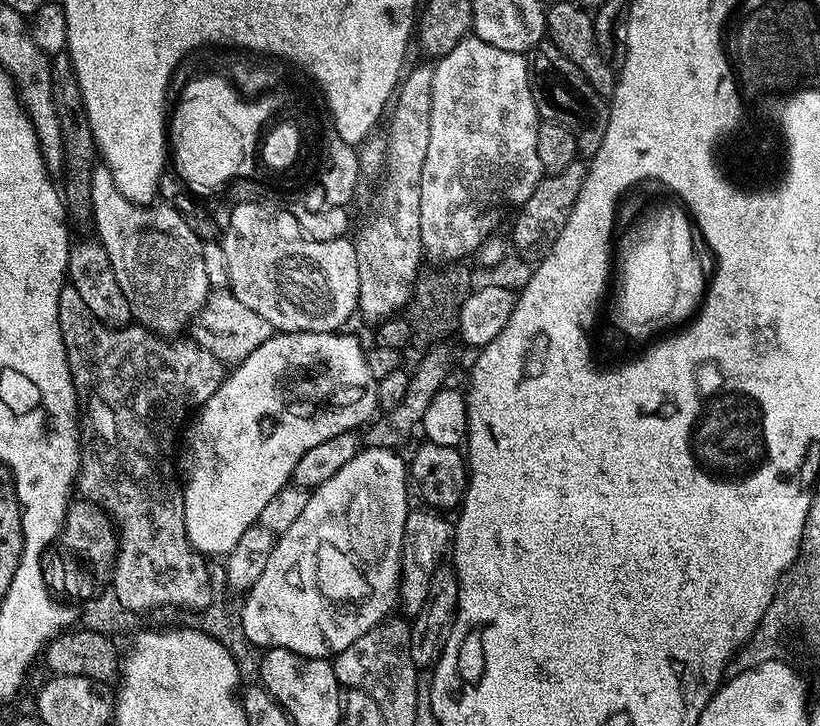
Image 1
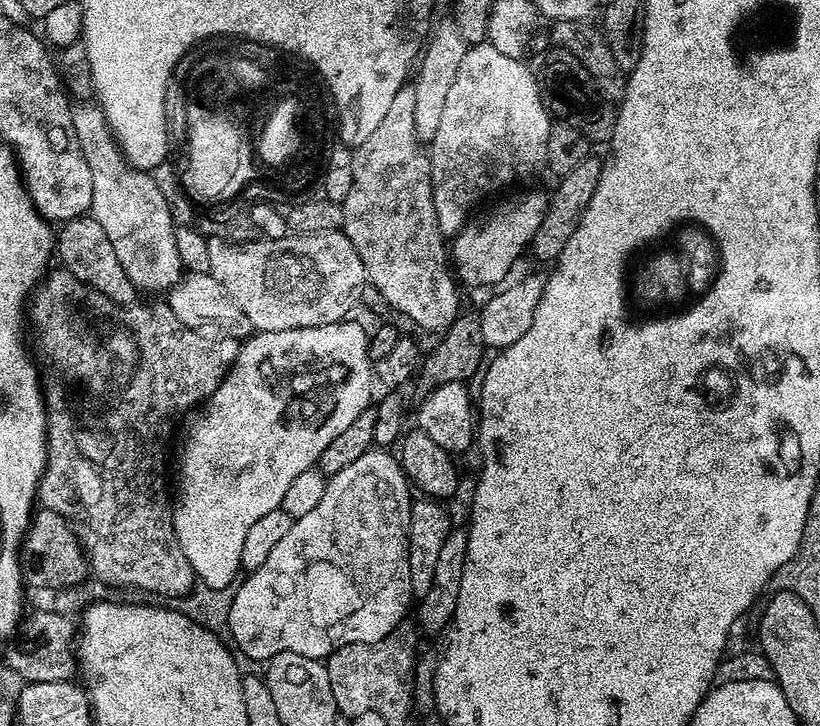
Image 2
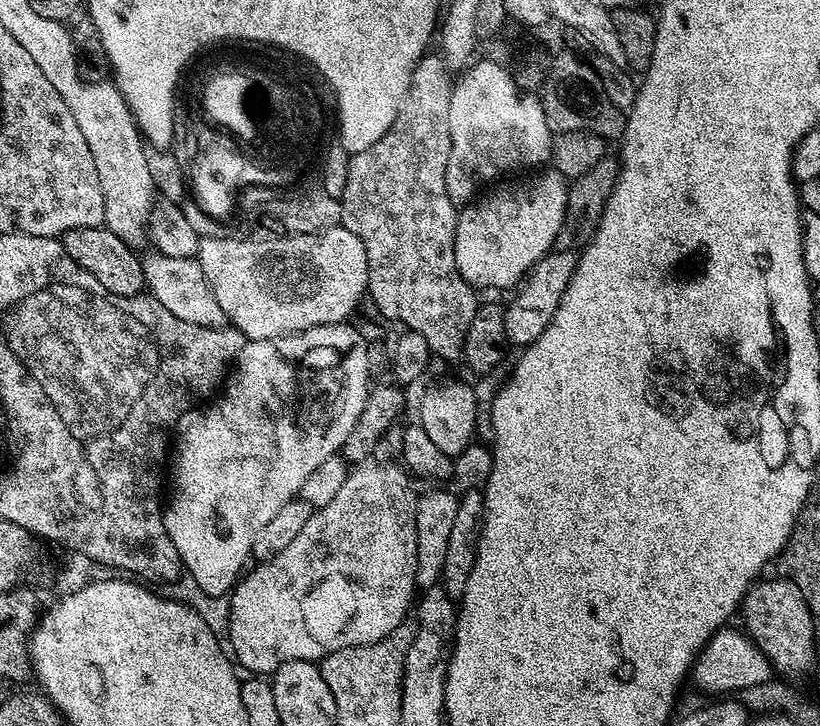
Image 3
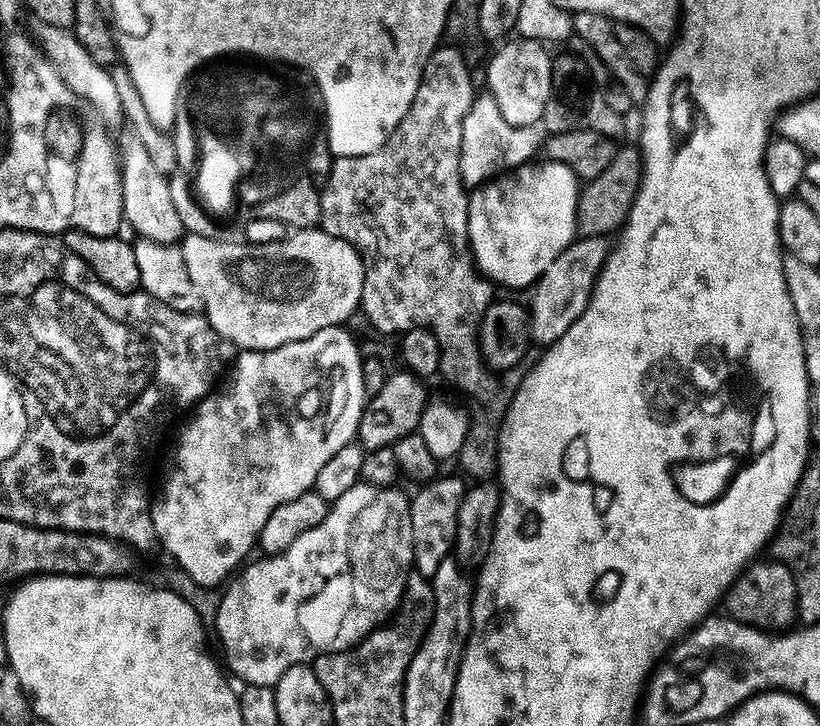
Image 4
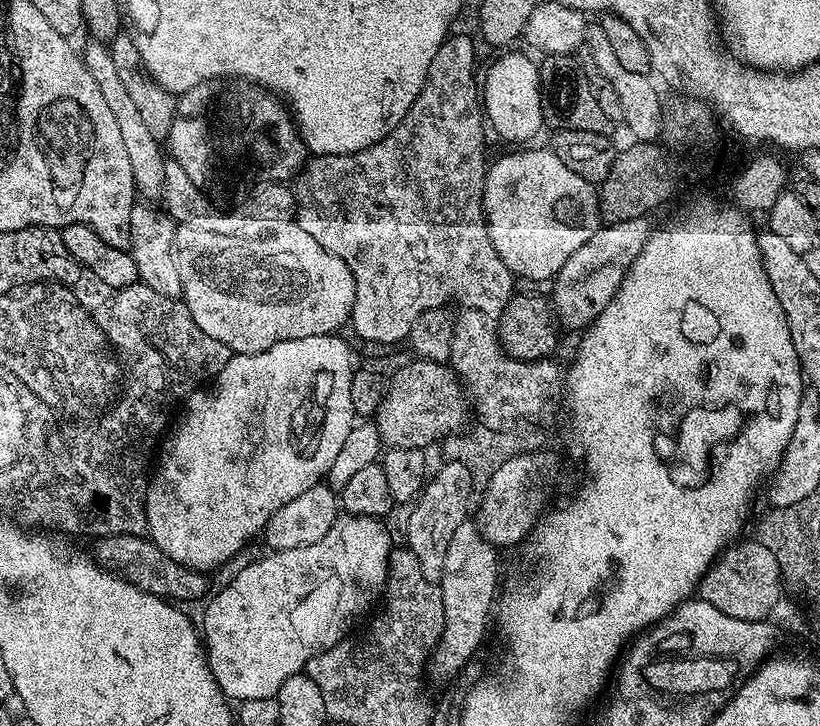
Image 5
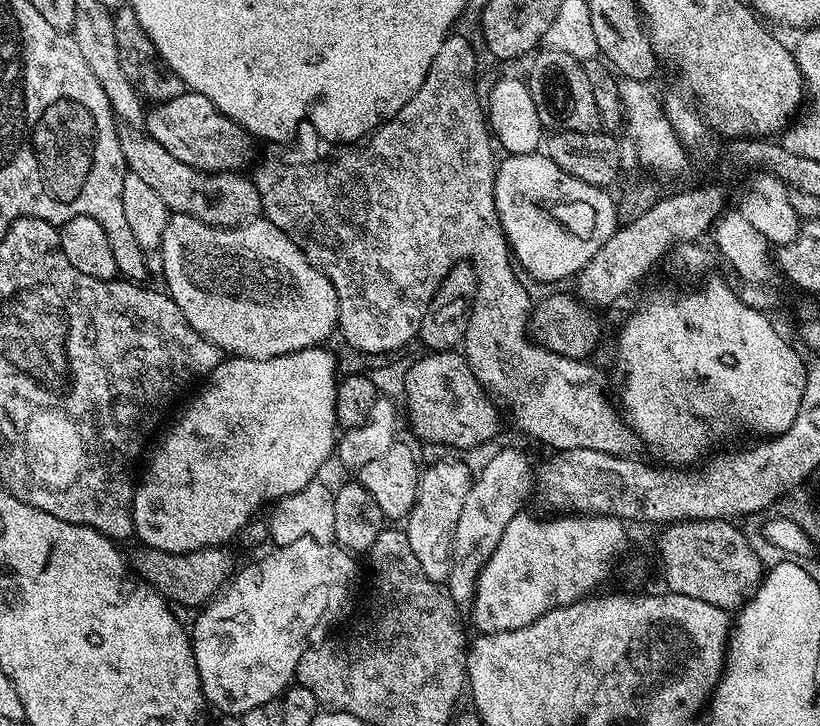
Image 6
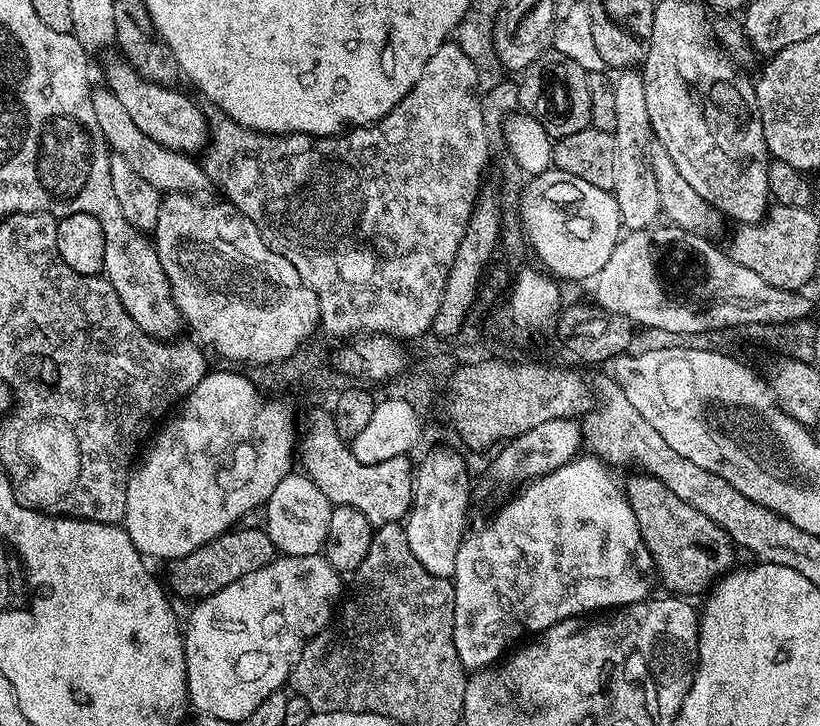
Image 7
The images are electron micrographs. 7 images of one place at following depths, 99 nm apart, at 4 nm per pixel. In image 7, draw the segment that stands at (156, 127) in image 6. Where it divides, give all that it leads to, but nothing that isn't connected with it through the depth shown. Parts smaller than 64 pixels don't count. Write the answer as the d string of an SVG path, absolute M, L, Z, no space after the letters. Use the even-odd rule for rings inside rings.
M116 58L113 64L105 66L103 83L117 96L118 102L122 102L126 114L130 114L138 129L151 133L155 142L172 151L187 154L200 154L205 151L210 139L210 124L200 117L200 112L190 97L176 92L175 87L164 88L160 84L151 84L150 81L143 80L132 71L127 60L123 58ZM156 116L160 116L161 122L164 123L164 133L155 129Z

